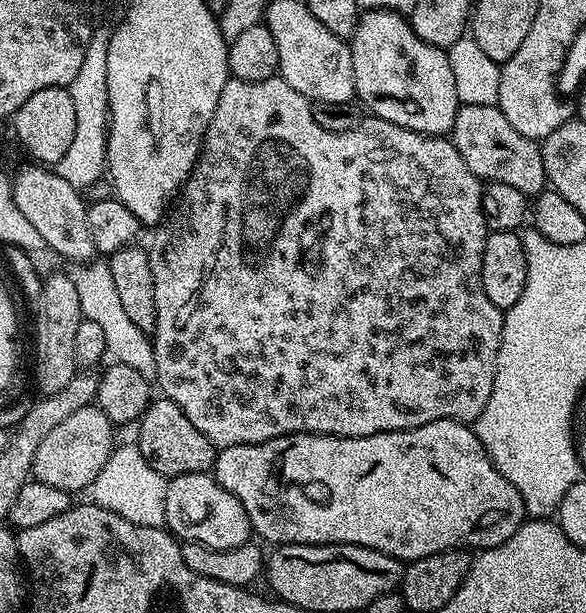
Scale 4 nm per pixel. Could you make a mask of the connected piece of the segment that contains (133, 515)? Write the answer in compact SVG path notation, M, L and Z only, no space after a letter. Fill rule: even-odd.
M138 443L122 444L112 451L109 462L101 466L101 474L97 474L89 489L90 495L93 494L92 501L138 525L162 527L165 522L166 479L145 462Z

